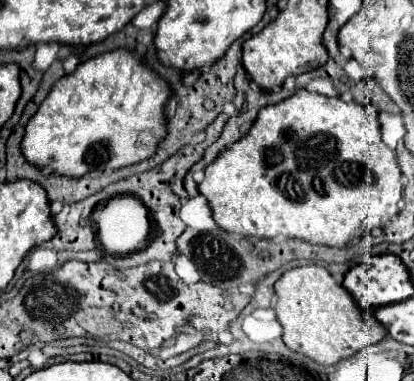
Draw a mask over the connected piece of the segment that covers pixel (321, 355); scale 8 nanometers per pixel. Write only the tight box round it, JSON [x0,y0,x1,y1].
[275,265,387,365]

